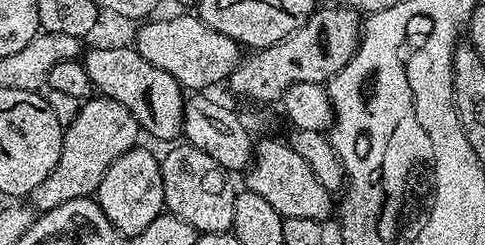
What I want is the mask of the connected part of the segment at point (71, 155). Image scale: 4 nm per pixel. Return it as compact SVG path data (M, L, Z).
M102 96L86 99L79 107L77 120L65 127L57 168L53 168L53 172L49 172L29 196L34 209L39 212L52 210L61 208L61 204L69 204L69 200L92 197L101 180L105 180L105 172L109 172L113 160L136 149L138 138L141 138L139 125L125 104L117 104L117 100Z

